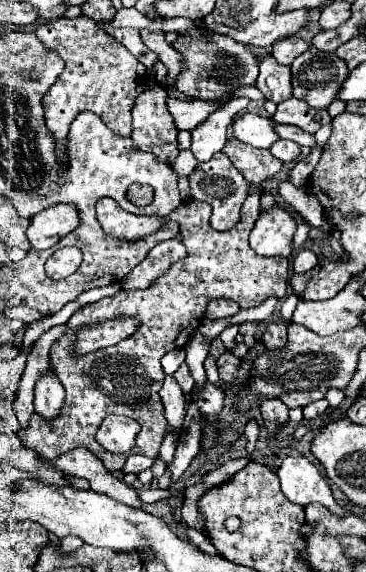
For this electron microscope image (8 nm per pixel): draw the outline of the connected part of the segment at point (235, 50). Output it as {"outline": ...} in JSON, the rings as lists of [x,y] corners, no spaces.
{"outline":[[[195,20],[195,26],[203,32],[203,38],[193,38],[187,34],[179,34],[173,42],[173,48],[183,58],[181,74],[175,80],[175,86],[181,94],[187,98],[197,98],[205,102],[219,102],[225,104],[233,96],[233,92],[241,86],[255,86],[259,64],[257,58],[251,54],[251,50],[239,42],[235,42],[229,36],[221,36],[215,32],[209,32],[205,28],[203,20]]]}

